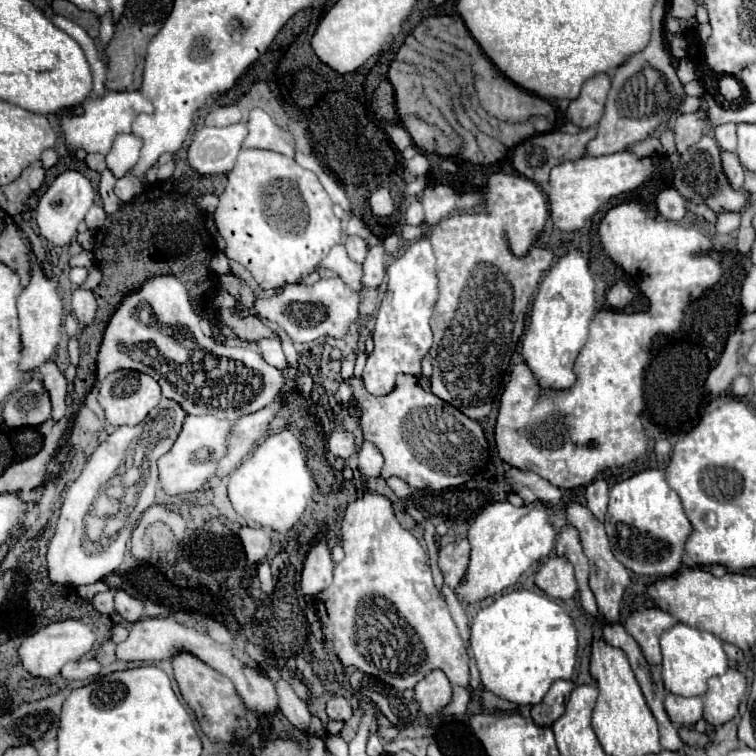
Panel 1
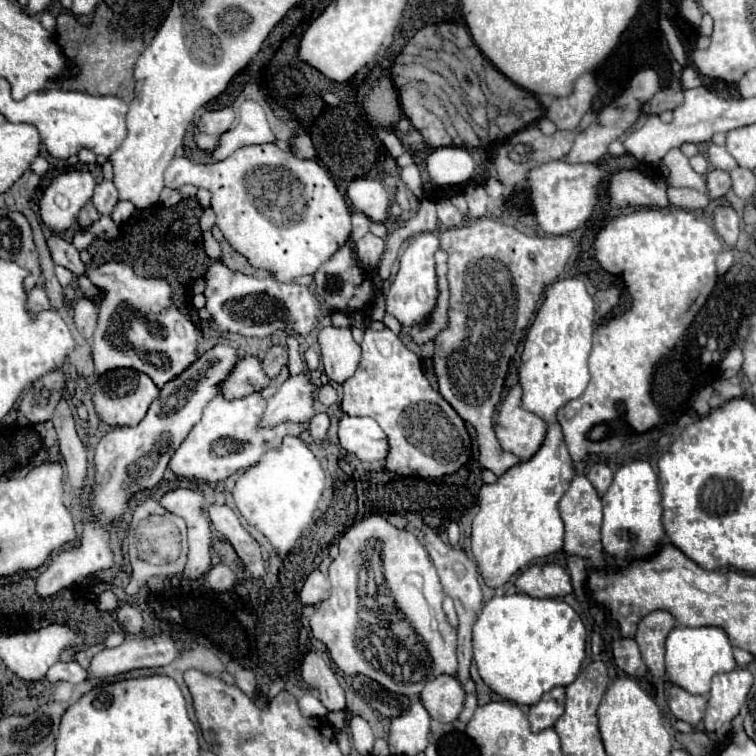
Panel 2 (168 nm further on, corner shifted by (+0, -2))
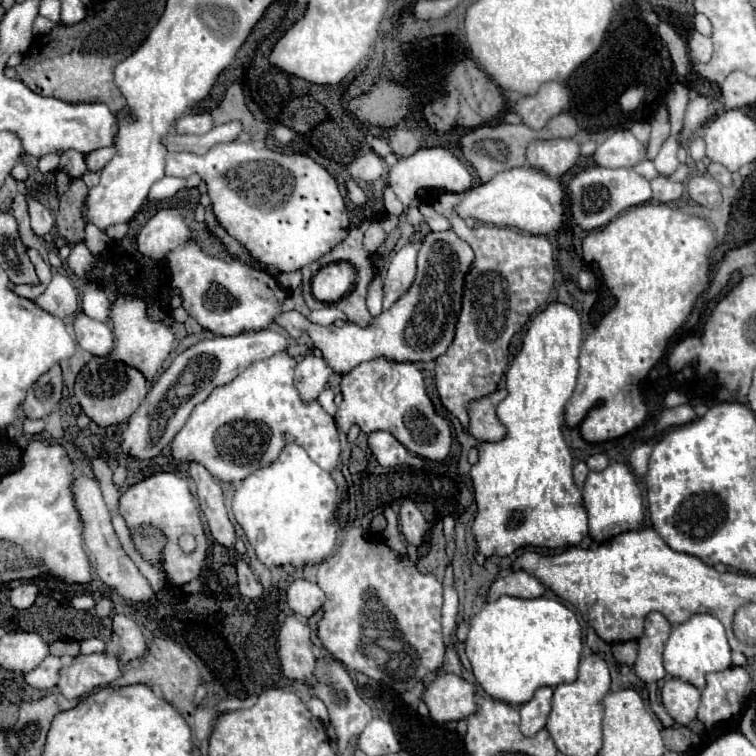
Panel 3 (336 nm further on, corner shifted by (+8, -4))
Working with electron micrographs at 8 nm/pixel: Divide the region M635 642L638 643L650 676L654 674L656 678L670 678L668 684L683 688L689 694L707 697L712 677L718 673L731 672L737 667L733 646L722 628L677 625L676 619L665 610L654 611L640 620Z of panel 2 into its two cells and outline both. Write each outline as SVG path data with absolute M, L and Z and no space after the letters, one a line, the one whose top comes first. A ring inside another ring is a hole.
M657 610L647 614L638 623L635 642L638 643L650 676L654 674L656 678L660 678L660 676L663 679L666 678L665 640L676 625L676 619L665 610Z
M676 625L665 640L665 675L668 684L683 688L689 694L705 696L711 690L712 677L737 667L733 646L726 632L714 626L686 627Z

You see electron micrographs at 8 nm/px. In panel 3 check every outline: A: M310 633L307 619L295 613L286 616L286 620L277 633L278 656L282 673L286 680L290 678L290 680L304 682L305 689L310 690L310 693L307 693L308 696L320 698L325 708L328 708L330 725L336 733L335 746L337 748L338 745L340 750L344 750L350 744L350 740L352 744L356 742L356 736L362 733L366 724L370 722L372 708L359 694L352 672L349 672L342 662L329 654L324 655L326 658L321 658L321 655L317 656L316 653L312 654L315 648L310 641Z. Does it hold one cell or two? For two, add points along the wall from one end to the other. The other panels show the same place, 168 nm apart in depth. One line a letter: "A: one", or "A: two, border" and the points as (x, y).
A: two, border (317, 656), (313, 670), (314, 681), (305, 686)

